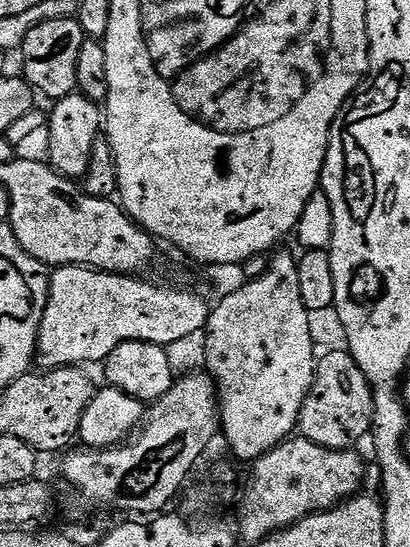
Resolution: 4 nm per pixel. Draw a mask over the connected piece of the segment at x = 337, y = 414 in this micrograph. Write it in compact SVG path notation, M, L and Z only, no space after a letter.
M339 349L318 358L313 387L303 401L297 426L298 432L308 441L326 449L358 446L358 441L370 434L375 410L371 384L365 379L361 367L357 367L350 353Z

